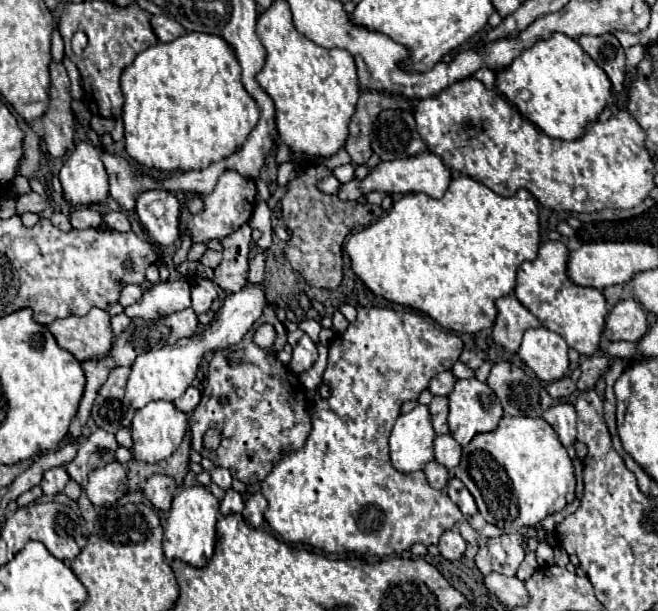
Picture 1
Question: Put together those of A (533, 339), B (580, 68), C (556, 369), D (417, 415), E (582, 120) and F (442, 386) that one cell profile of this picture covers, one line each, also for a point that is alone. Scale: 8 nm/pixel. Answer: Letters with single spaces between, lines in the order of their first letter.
A C
B E
D
F

